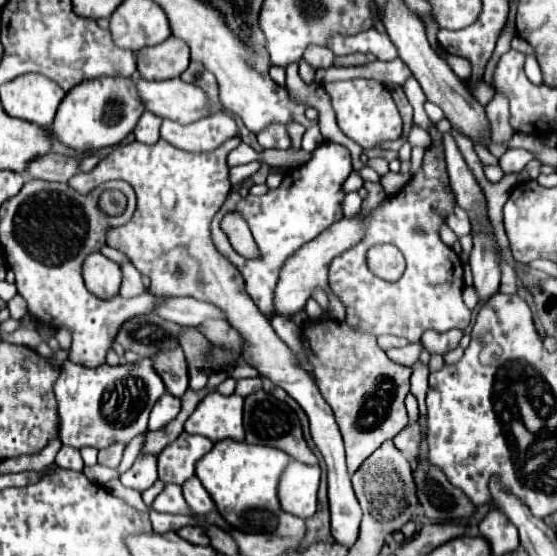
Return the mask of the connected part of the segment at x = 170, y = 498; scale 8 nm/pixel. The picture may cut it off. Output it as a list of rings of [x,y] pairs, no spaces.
[[[166,483],[166,485],[164,485],[164,491],[154,499],[152,509],[154,509],[154,511],[160,511],[160,513],[194,515],[194,513],[186,507],[186,501],[184,501],[184,495],[182,495],[182,487],[180,487],[180,485],[174,485],[174,483]]]

